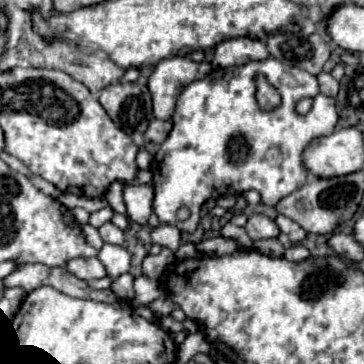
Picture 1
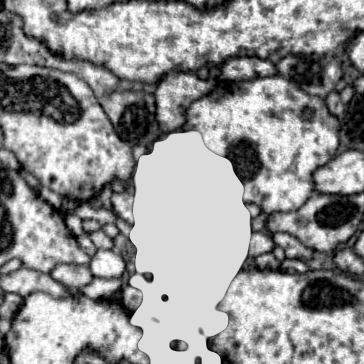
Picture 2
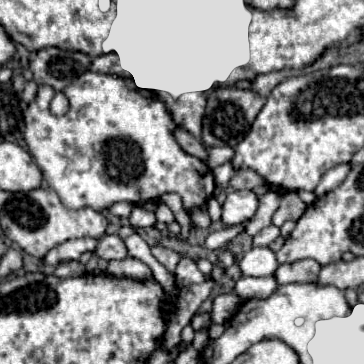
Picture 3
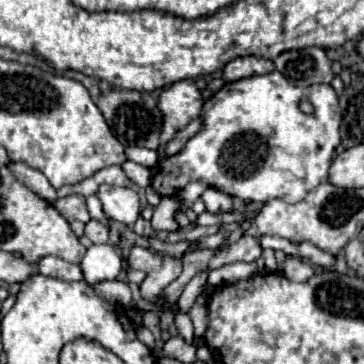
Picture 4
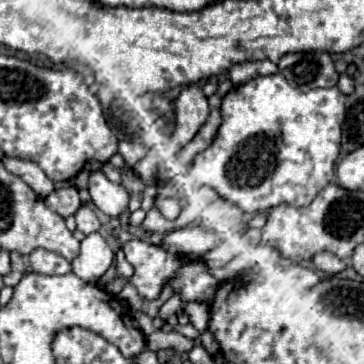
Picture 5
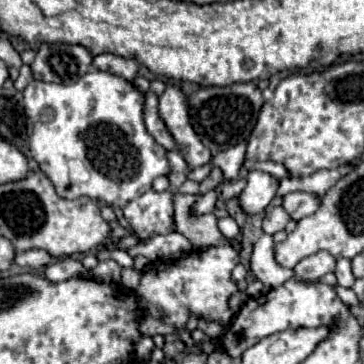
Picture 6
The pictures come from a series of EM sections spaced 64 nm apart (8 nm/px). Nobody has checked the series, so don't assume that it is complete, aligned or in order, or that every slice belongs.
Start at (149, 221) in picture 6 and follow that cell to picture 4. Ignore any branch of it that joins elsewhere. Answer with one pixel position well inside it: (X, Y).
(215, 202)

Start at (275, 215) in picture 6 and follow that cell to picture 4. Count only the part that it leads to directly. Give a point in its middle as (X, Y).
(95, 232)

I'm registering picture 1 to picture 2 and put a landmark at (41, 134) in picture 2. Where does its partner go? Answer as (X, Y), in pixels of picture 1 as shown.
(37, 133)

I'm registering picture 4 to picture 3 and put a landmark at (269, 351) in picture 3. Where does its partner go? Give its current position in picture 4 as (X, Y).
(93, 354)

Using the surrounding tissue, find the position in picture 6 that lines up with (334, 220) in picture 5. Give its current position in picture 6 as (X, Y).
(34, 215)

